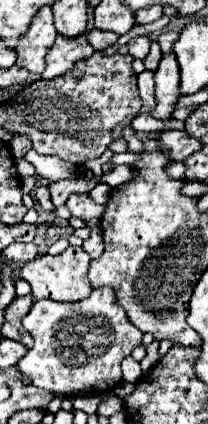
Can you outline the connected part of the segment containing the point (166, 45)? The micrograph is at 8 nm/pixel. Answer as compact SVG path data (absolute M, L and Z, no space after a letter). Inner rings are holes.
M164 31L158 37L160 49L162 49L162 61L156 69L156 119L170 119L170 113L174 109L174 103L180 97L180 67L176 63L176 55L172 51L172 45L180 33L176 31Z

